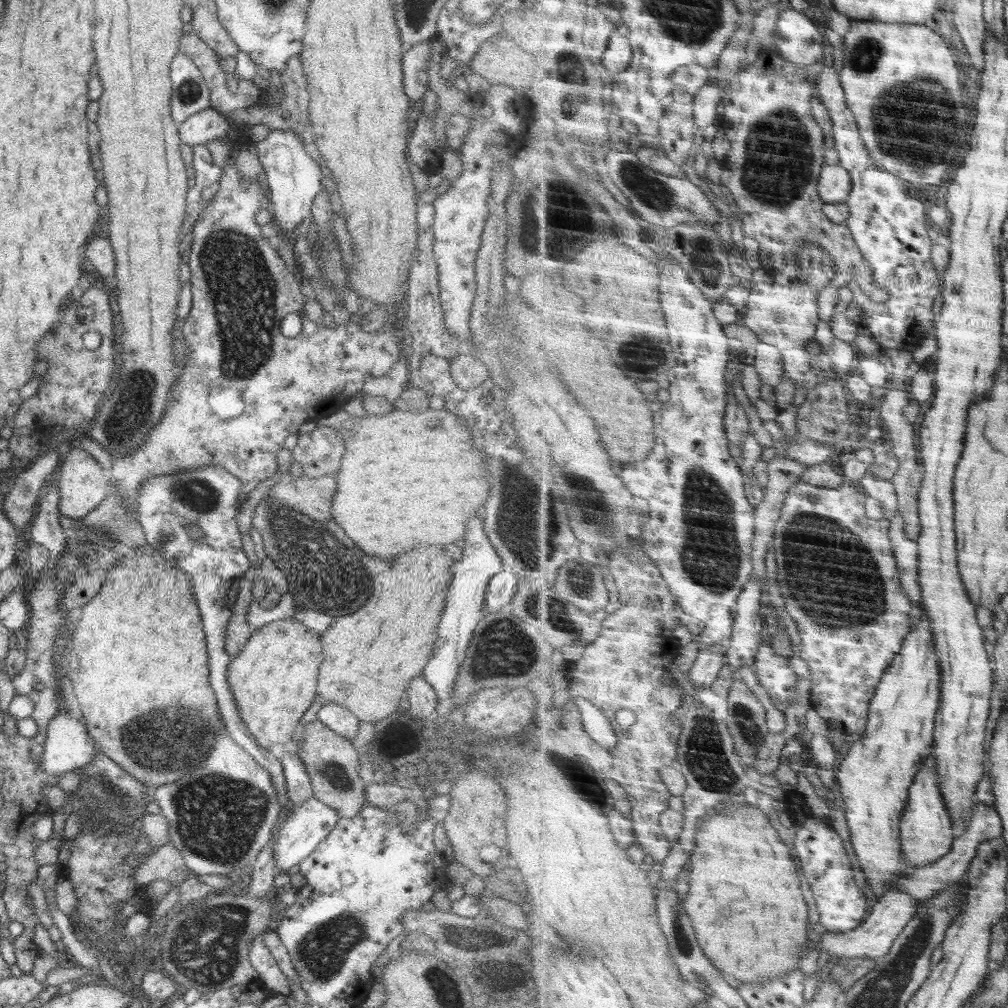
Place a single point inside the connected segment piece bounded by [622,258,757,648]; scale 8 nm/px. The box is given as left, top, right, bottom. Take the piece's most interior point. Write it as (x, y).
(709, 533)

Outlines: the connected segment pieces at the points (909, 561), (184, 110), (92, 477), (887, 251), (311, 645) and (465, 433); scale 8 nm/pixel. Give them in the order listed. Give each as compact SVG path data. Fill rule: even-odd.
M899 511L892 519L891 538L895 545L895 555L899 561L899 574L902 577L903 586L906 587L907 593L911 595L915 606L921 607L923 587L919 581L922 574L919 565L919 541L908 537L907 519Z
M179 50L172 60L171 115L176 124L184 122L192 114L210 107L210 89L192 60Z
M78 446L66 454L66 458L58 464L54 475L60 490L60 512L72 520L84 519L86 514L96 508L97 504L102 502L111 491L107 470L102 468L92 455Z
M826 67L817 80L817 92L829 108L835 122L835 150L839 153L840 164L852 175L854 188L847 198L851 215L848 228L855 235L862 254L872 267L874 278L880 286L900 288L890 290L892 294L892 316L898 318L861 318L861 325L870 328L876 342L883 349L900 348L916 350L929 333L935 333L934 306L940 296L940 278L934 264L935 245L930 238L929 213L926 204L912 194L900 190L900 178L894 176L883 164L875 161L868 150L861 133L855 111L847 103L847 91L836 68Z
M292 616L273 621L255 630L244 648L229 662L227 681L240 710L240 716L248 732L254 736L262 749L270 751L274 745L290 746L301 726L300 719L316 698L318 671L323 660L321 635L310 632Z
M341 409L333 414L321 418L317 421L318 427L328 426L334 427L341 433L345 441L345 454L341 460L340 470L334 474L337 482L334 501L332 501L331 513L337 524L344 530L352 542L364 550L368 556L380 556L380 558L390 558L390 554L396 554L400 550L410 550L414 544L452 544L457 540L463 540L466 534L466 526L468 521L476 514L476 510L480 512L480 504L486 500L490 484L488 484L488 472L484 470L482 462L487 462L485 452L481 452L479 448L473 445L470 431L463 425L463 420L459 420L457 414L452 414L446 409L431 409L418 412L415 410L402 411L400 409L393 410L384 415L369 415L363 417L353 417L346 410Z

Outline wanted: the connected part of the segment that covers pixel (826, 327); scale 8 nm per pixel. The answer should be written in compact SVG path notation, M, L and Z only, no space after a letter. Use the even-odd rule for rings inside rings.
M828 322L819 325L817 340L822 350L828 353L840 378L848 378L856 370L860 357L857 347L852 342L846 342L832 333L832 326Z

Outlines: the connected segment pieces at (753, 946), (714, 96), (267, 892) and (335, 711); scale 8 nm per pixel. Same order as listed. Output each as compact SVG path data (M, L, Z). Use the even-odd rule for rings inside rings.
M739 798L732 799L732 801L737 801L735 802L736 805L725 802L717 807L716 811L719 813L715 815L710 813L710 816L706 817L704 824L702 824L700 832L698 832L698 836L696 837L698 850L696 850L696 854L692 858L692 872L690 872L692 882L690 882L689 895L684 903L687 912L693 919L693 925L697 930L701 947L714 960L714 964L720 972L732 975L736 980L745 983L758 981L762 984L772 979L790 977L799 969L800 961L802 957L806 957L808 952L807 947L811 941L810 936L808 936L808 928L810 928L810 906L808 906L808 900L806 900L806 896L802 892L802 880L800 880L798 868L796 868L796 864L792 860L790 849L784 844L782 838L780 838L780 834L774 828L774 824L770 822L769 814Z
M718 84L714 86L704 86L700 96L695 98L696 103L693 103L690 108L694 111L694 124L698 126L696 130L714 126L716 122L720 124L720 115L718 114L718 106L723 102L724 96L727 93L718 88Z
M272 833L271 840L258 853L256 863L250 869L252 876L247 895L252 898L267 898L271 896L271 893L275 892L272 883L274 878L280 873L276 869L276 859L274 859L274 854L271 852L276 837Z
M324 703L318 710L317 719L348 742L352 743L352 740L358 736L359 718L338 704Z

